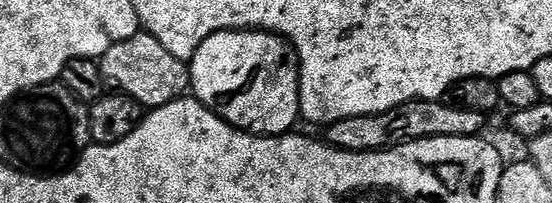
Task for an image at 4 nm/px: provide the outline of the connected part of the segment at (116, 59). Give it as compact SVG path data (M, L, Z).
M139 31L123 43L115 43L115 47L99 58L99 64L101 78L110 90L131 95L131 99L149 111L186 96L190 88L188 64L175 59L175 55L171 55L171 51L167 51L159 39L144 31Z

